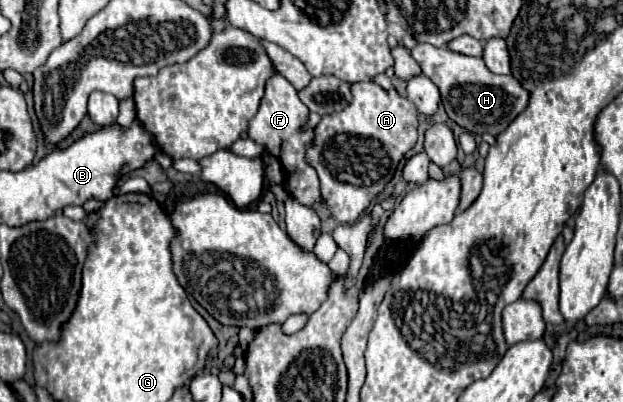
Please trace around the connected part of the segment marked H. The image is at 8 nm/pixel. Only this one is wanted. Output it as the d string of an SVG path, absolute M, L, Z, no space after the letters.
M416 44L410 54L420 64L422 74L438 86L444 110L450 120L454 120L470 134L482 136L484 132L490 132L492 136L498 136L528 104L528 92L520 86L520 82L510 74L492 74L482 58L456 54L432 44Z

